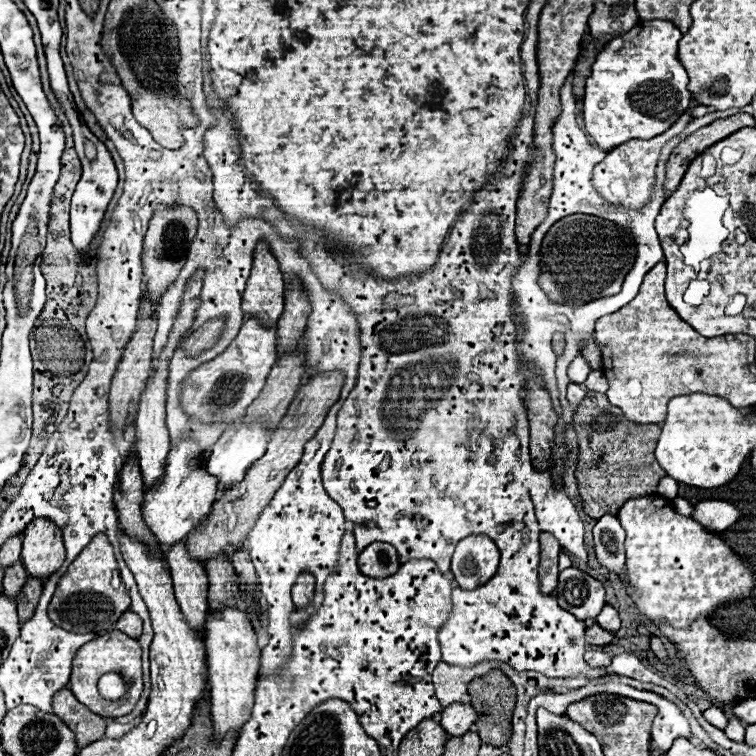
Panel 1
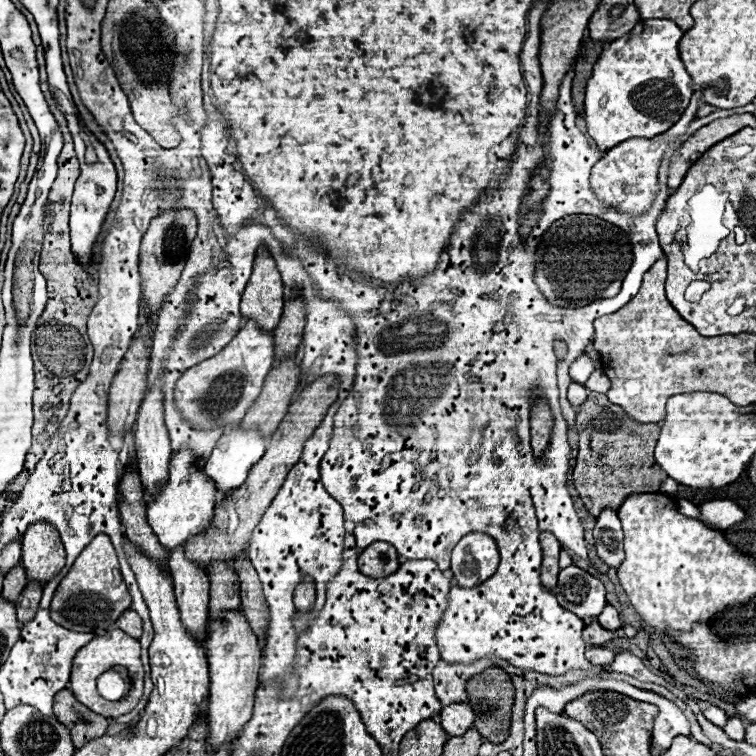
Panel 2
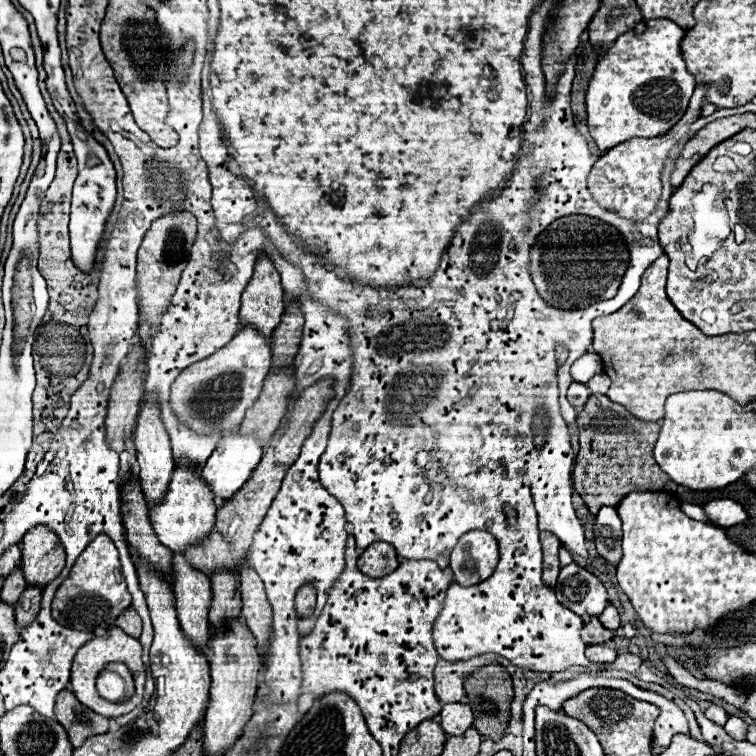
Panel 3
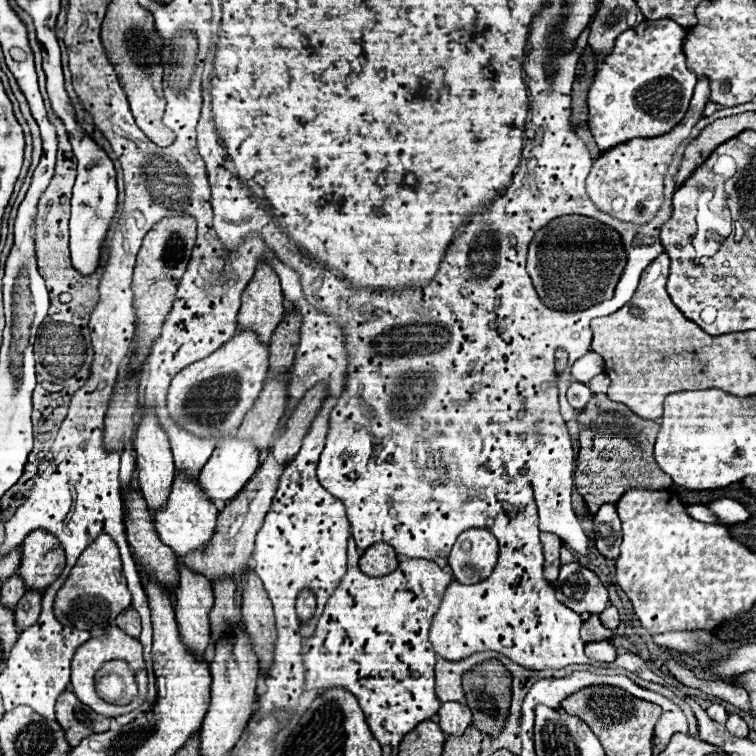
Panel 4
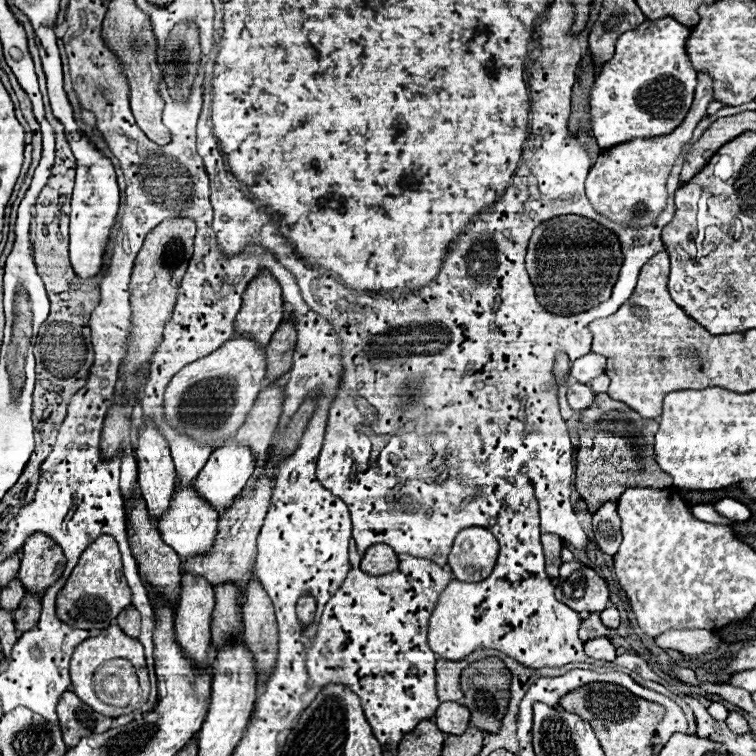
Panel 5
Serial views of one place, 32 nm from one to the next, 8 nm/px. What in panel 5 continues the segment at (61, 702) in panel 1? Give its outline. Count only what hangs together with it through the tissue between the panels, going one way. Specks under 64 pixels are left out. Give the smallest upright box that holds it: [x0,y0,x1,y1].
[56,692,112,746]

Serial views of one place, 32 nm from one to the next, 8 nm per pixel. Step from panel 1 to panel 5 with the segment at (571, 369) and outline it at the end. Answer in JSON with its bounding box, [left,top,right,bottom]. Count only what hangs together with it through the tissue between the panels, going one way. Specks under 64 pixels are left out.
[570,352,606,384]

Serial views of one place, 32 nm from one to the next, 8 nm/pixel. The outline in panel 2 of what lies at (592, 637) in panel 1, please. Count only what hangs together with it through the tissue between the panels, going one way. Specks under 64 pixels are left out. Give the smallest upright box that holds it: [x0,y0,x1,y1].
[582,619,614,646]

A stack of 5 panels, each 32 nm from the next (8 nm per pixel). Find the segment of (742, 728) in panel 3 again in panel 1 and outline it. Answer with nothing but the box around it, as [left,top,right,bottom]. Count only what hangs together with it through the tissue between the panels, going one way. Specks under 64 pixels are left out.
[724,718,744,742]

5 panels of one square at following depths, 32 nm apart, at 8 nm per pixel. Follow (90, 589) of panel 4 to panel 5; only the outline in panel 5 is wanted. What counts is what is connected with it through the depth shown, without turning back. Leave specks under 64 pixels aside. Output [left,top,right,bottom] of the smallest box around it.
[56,536,132,630]

